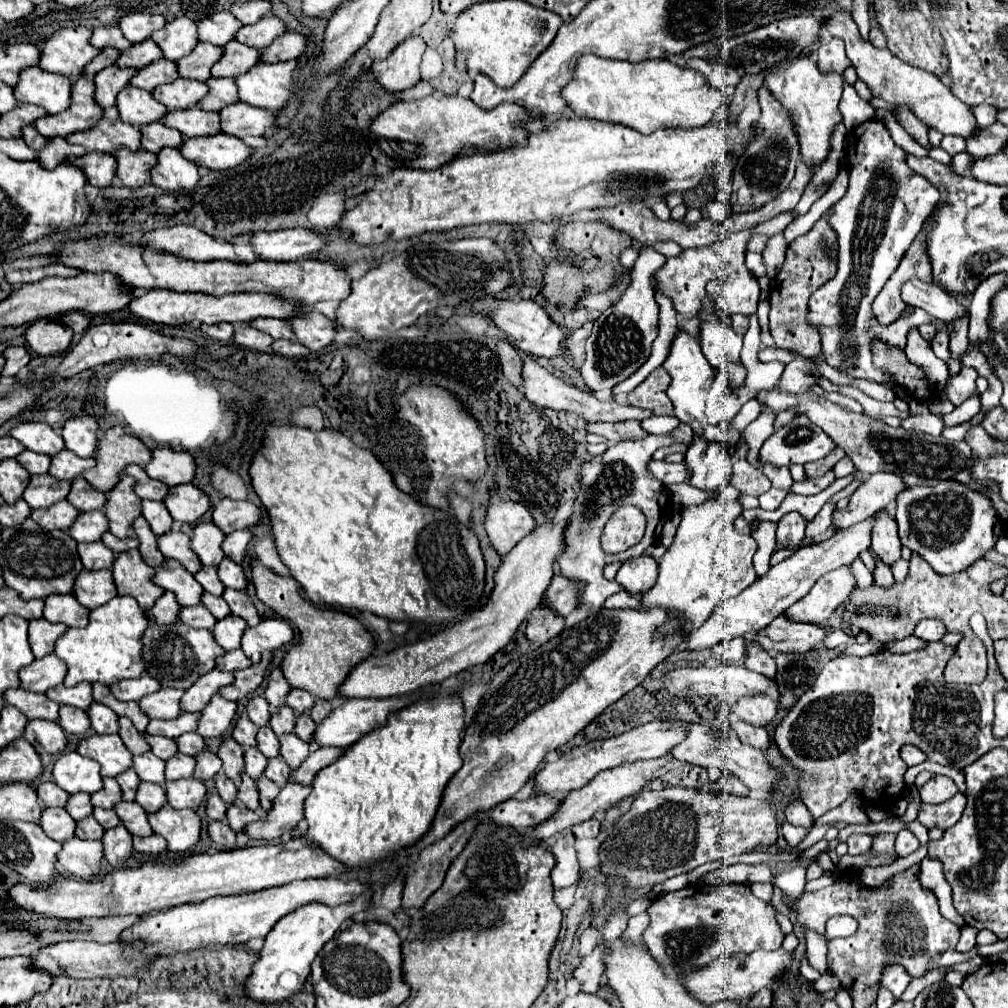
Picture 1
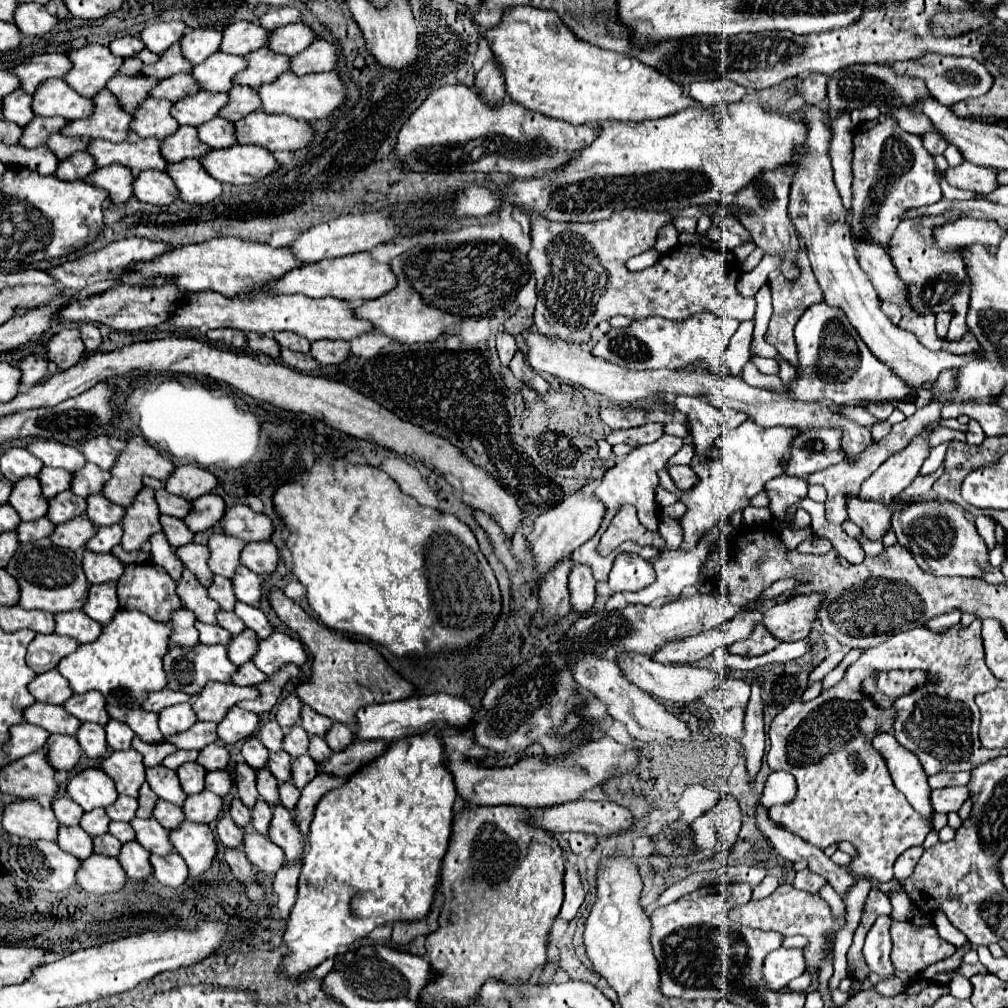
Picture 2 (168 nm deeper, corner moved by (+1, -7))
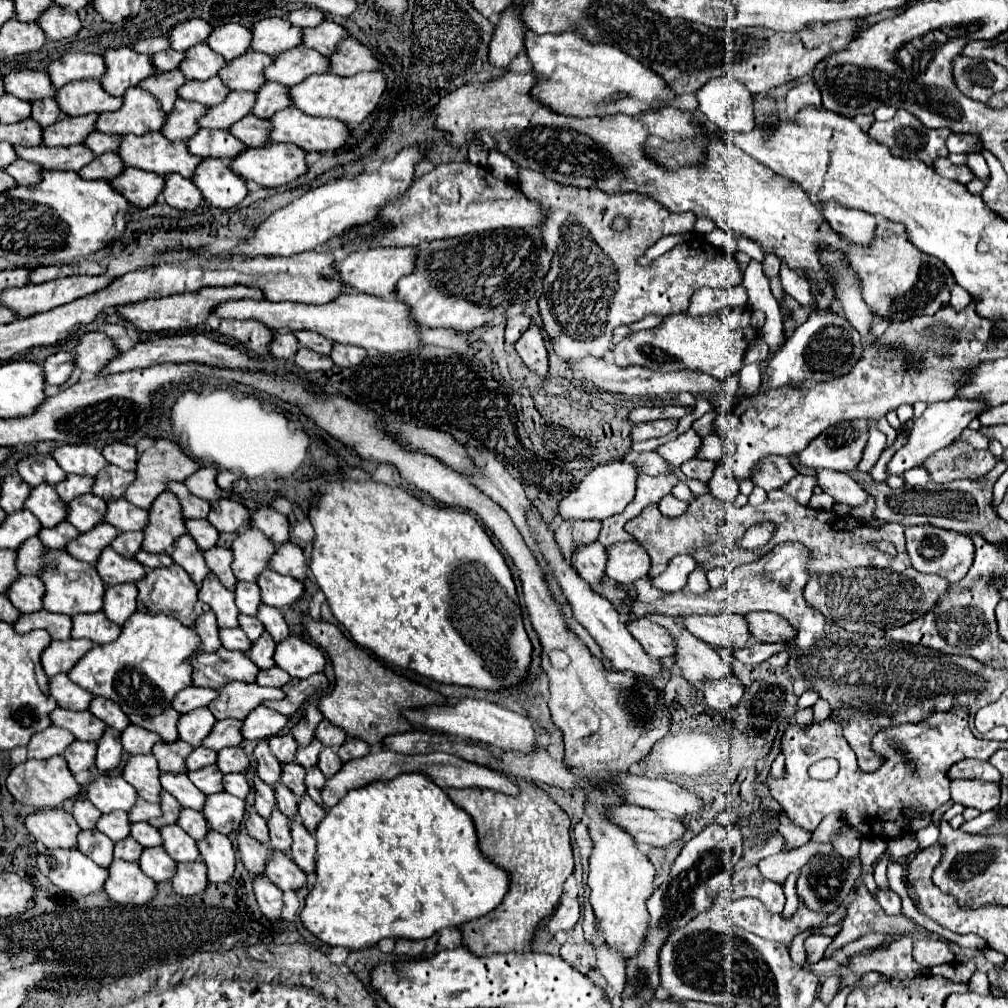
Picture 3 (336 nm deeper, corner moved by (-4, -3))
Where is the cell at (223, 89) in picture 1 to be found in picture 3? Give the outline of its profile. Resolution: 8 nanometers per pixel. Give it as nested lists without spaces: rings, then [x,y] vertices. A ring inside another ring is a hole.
[[[266,82],[266,86],[262,86],[262,90],[258,90],[256,94],[258,98],[256,98],[252,114],[258,118],[272,118],[278,110],[292,106],[290,96],[288,96],[288,86],[284,84]]]

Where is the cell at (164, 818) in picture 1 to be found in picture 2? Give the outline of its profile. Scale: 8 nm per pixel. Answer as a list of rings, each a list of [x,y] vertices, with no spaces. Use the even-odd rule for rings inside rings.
[[[185,820],[183,826],[169,830],[169,840],[173,848],[183,856],[189,868],[189,878],[195,880],[205,870],[209,870],[211,860],[217,852],[213,832],[207,824]]]

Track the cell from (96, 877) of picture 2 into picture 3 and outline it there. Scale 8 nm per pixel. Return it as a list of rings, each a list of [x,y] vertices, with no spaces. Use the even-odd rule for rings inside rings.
[[[122,860],[110,864],[110,882],[106,882],[104,890],[114,902],[134,906],[144,906],[158,894],[156,882],[148,878],[138,864]]]

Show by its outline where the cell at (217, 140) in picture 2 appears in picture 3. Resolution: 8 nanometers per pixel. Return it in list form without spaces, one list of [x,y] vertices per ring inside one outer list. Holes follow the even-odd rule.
[[[254,114],[242,118],[242,122],[238,122],[238,126],[234,126],[234,130],[230,130],[238,140],[242,140],[246,146],[266,146],[270,142],[270,120],[262,120],[256,118]]]

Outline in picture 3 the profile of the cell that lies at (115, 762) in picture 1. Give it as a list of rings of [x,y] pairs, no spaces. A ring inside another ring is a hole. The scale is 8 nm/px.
[[[152,754],[130,756],[122,776],[126,782],[130,782],[138,790],[140,798],[148,802],[160,802],[160,792],[162,792],[160,768]]]

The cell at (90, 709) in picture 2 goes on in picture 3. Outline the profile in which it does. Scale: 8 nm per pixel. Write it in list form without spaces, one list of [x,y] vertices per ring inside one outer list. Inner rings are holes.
[[[94,698],[90,704],[90,712],[96,714],[100,720],[104,720],[110,728],[116,728],[118,732],[122,732],[126,726],[130,726],[130,720],[120,710],[120,706],[116,706],[116,702],[110,702],[106,698]]]

